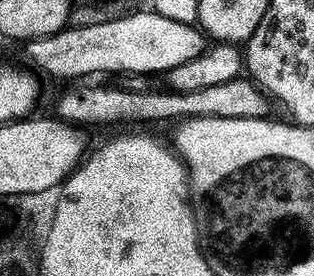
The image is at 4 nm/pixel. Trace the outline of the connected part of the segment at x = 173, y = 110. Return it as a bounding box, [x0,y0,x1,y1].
[52,76,271,124]

